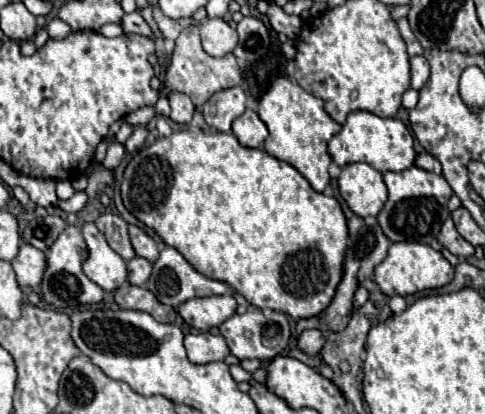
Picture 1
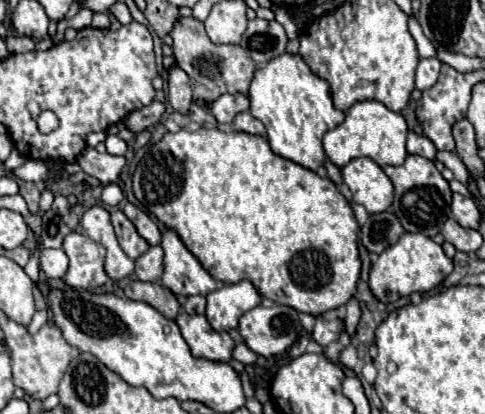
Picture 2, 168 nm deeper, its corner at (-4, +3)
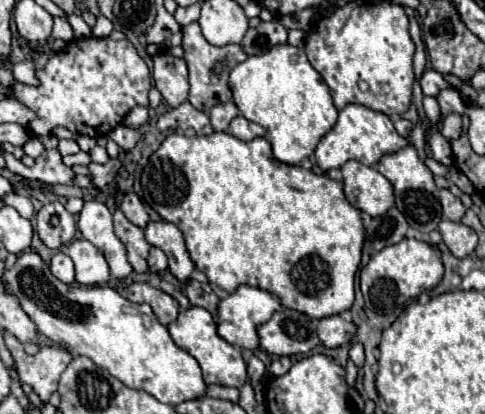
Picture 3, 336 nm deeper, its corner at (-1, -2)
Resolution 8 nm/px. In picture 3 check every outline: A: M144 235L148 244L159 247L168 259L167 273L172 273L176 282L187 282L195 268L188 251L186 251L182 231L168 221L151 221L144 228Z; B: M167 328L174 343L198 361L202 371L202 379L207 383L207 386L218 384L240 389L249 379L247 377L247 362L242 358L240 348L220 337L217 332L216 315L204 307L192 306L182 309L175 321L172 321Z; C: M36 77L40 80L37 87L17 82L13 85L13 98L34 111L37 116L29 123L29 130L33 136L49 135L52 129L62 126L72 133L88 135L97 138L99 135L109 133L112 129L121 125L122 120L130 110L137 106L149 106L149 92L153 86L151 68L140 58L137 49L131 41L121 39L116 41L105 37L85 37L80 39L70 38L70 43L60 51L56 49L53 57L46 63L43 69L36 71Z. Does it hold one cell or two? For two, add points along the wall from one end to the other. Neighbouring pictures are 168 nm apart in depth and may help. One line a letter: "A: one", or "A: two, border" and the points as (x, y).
A: one
B: one
C: one

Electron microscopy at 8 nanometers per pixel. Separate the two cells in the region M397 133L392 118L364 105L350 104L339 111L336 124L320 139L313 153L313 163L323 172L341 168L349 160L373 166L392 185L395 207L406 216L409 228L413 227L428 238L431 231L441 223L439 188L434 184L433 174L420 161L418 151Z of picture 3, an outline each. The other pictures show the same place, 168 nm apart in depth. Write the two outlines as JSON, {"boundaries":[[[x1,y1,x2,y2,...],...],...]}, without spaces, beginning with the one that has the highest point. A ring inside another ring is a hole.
{"boundaries":[[[350,104,339,111,336,124,320,139,313,153,313,163,323,172,333,168,341,168,349,160,355,160,364,165,375,165,386,153,394,153,408,145,408,141,397,133,392,118,384,113,378,113,364,105]],[[408,144,394,153,386,153,373,167,390,181,395,196,395,207,406,216,409,228,418,229,425,238,428,238,430,232,436,230,441,223,442,207,439,188,434,184,433,174,420,161,416,150,414,145]]]}

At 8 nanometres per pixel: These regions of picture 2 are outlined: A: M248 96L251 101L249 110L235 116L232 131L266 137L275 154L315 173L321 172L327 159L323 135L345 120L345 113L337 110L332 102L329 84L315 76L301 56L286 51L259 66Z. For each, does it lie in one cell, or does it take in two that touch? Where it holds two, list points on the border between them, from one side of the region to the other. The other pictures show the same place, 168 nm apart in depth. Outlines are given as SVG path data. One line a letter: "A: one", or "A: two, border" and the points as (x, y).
A: two, border (248, 110), (265, 127), (266, 136)

